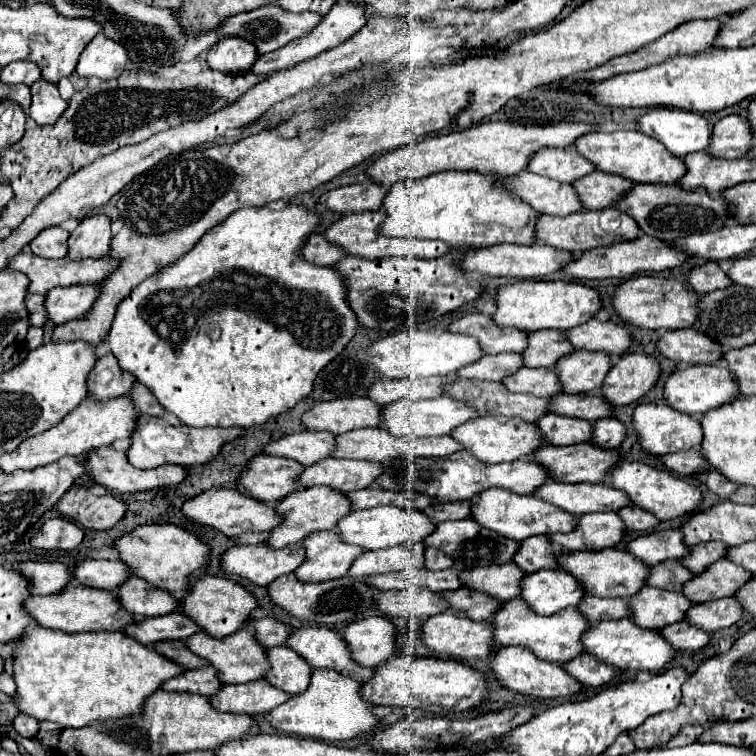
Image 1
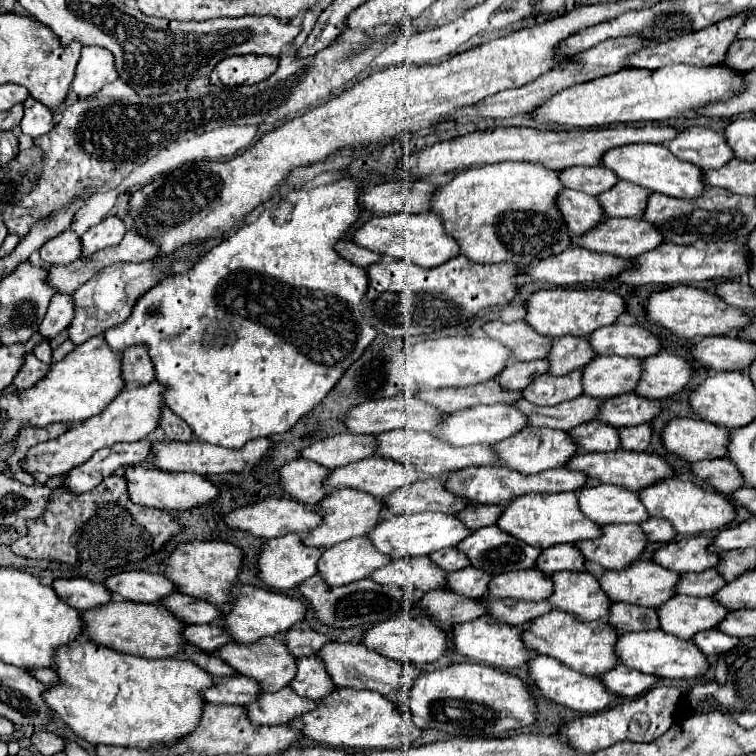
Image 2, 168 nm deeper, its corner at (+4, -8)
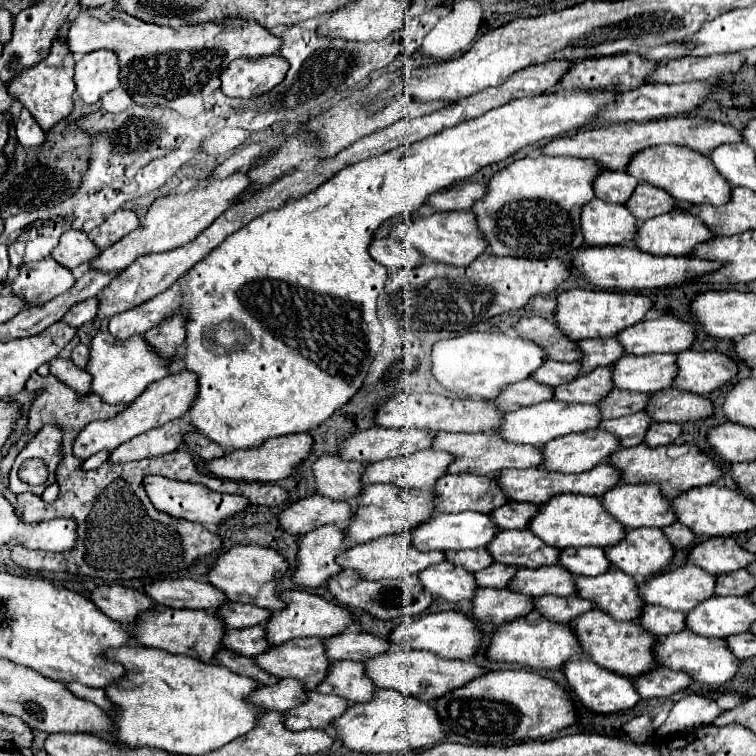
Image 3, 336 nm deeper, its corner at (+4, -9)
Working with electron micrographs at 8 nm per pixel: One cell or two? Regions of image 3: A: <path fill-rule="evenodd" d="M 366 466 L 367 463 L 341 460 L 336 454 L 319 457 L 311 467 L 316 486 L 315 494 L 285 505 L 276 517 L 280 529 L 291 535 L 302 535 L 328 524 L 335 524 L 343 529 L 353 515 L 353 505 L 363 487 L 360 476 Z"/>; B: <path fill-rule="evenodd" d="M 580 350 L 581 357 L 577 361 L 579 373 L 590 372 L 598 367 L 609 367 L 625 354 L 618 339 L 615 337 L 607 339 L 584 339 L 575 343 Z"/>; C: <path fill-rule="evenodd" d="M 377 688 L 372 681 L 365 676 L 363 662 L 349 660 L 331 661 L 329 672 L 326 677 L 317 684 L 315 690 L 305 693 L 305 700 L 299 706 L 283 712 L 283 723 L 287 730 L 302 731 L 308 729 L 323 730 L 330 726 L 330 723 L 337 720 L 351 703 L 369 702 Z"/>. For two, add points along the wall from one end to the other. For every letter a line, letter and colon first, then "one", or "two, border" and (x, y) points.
A: two, border (315, 493), (335, 501), (343, 500), (353, 504)
B: one
C: two, border (314, 691), (339, 695), (351, 702)

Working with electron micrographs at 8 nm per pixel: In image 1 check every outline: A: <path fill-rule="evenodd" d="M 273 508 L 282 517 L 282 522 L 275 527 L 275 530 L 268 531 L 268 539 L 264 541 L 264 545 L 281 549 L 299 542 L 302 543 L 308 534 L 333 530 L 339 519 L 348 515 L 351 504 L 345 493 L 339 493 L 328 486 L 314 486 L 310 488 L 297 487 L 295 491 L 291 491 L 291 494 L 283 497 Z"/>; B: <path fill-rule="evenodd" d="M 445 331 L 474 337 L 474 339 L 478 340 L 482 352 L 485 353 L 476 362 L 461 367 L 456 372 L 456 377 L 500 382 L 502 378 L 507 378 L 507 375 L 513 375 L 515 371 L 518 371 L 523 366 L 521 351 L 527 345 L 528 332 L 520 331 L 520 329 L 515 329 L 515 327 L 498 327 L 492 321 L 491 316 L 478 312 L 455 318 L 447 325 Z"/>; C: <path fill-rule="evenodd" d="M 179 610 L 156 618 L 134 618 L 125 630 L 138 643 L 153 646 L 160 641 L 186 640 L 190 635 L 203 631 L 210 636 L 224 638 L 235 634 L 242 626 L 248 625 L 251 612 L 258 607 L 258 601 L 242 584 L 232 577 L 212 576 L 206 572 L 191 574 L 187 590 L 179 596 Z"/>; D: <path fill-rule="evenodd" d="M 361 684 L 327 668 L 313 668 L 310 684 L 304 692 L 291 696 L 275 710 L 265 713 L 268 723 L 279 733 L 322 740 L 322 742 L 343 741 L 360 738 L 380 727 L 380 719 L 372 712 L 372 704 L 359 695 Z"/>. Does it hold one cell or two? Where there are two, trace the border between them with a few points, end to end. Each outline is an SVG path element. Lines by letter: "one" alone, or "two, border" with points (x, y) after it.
A: one
B: two, border (520, 353), (515, 351), (498, 351), (495, 354), (485, 354)
C: two, border (179, 610), (181, 614), (191, 618), (202, 630)
D: one

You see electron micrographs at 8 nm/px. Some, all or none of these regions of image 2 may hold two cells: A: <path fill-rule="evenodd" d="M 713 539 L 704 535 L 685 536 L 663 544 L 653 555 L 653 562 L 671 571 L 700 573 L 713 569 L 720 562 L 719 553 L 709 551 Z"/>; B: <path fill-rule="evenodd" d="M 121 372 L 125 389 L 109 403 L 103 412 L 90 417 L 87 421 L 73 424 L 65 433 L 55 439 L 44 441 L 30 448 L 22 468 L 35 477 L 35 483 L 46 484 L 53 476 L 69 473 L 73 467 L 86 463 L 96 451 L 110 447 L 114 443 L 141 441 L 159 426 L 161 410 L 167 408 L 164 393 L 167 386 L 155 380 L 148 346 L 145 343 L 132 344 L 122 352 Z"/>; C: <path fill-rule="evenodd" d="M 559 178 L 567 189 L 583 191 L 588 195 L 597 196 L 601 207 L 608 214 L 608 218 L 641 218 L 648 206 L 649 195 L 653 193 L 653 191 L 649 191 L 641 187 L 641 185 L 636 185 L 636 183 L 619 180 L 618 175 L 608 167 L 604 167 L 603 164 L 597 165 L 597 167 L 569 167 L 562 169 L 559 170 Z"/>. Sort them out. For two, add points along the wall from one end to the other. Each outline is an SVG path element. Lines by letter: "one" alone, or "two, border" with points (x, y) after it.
A: one
B: two, border (154, 380), (143, 385), (131, 384), (126, 387)
C: two, border (619, 182), (608, 190), (597, 196)

